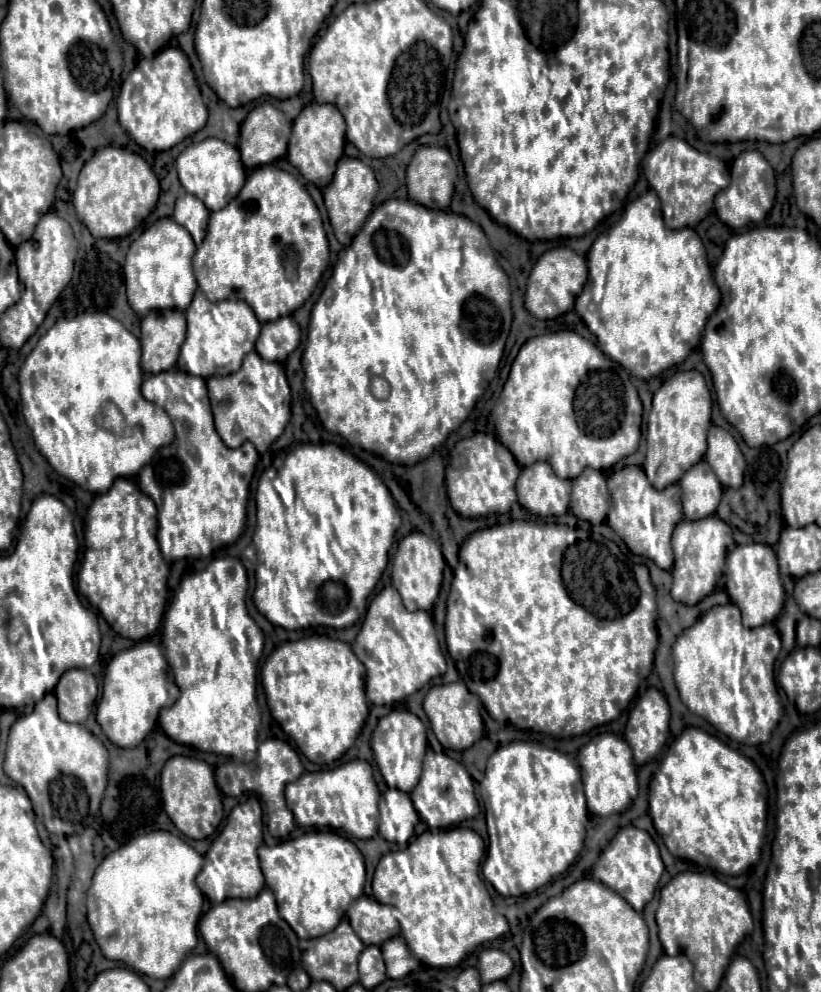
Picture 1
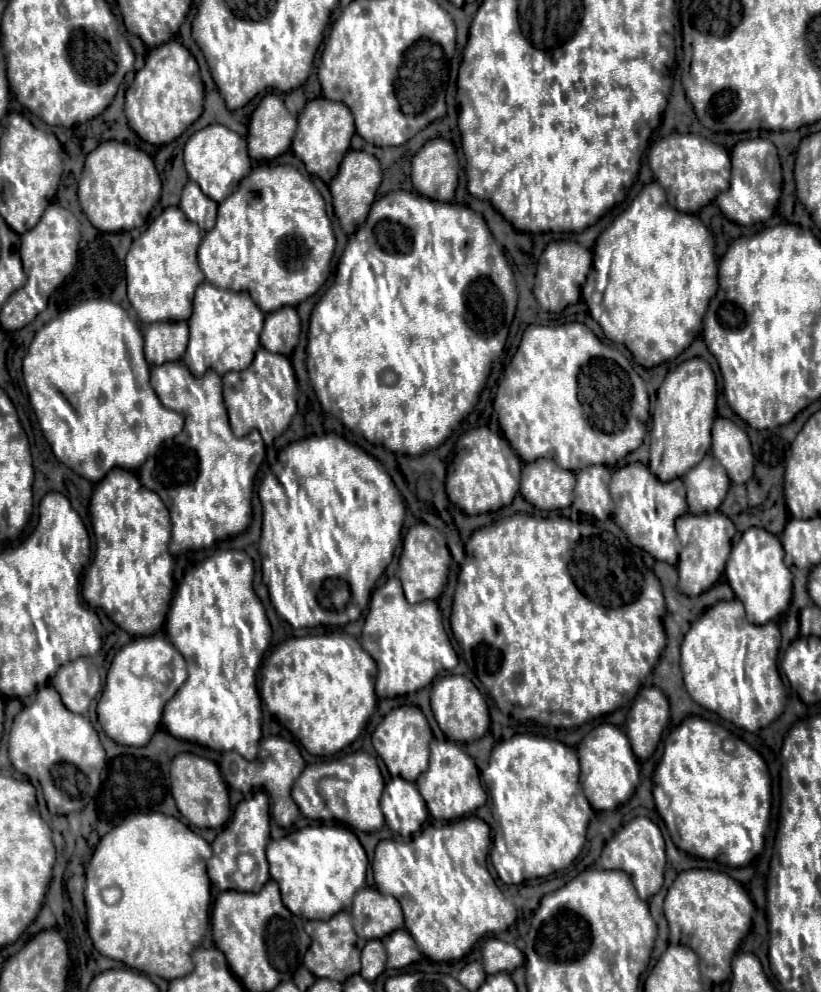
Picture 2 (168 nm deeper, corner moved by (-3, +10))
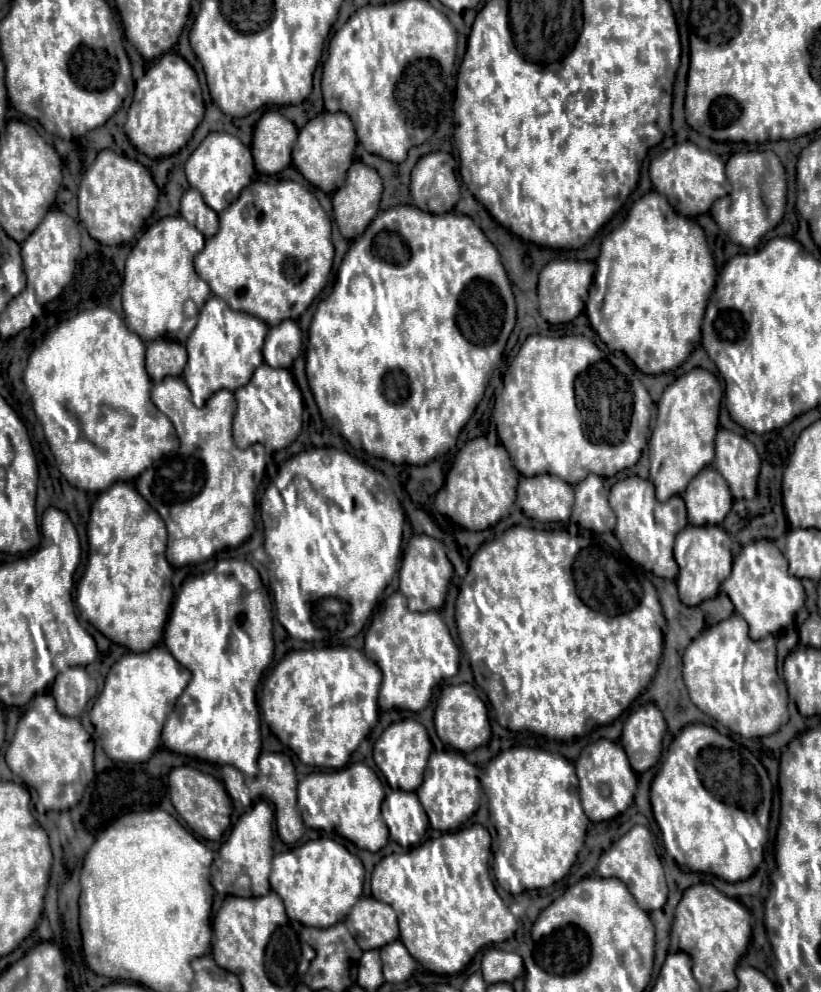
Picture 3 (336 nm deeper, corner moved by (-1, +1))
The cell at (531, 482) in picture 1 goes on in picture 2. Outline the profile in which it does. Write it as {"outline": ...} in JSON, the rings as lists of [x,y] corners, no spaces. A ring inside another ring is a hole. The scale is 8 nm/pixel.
{"outline":[[[538,458],[524,464],[520,494],[540,510],[560,510],[572,504],[574,472],[562,470],[554,460]]]}

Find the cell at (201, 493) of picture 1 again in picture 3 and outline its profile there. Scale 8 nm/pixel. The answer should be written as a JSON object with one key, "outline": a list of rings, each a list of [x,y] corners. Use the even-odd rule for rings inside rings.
{"outline":[[[166,377],[160,383],[152,385],[154,405],[174,423],[178,437],[182,439],[182,449],[178,451],[178,473],[142,473],[136,479],[138,493],[160,513],[168,527],[168,551],[166,557],[172,567],[182,567],[190,563],[202,563],[222,550],[233,549],[242,545],[254,531],[254,511],[256,511],[255,493],[266,475],[266,466],[270,459],[263,445],[252,445],[246,451],[240,451],[232,439],[232,417],[236,413],[234,393],[220,389],[198,409],[190,401],[190,391],[180,377]]]}

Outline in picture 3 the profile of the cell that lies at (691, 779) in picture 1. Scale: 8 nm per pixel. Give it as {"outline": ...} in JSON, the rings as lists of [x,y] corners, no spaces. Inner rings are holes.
{"outline":[[[702,723],[686,725],[678,733],[678,737],[668,747],[658,775],[652,781],[652,811],[662,831],[666,853],[670,853],[680,867],[696,873],[716,875],[728,883],[738,883],[750,879],[764,857],[770,801],[766,799],[758,811],[748,813],[740,807],[718,801],[710,791],[706,791],[696,771],[696,759],[708,745],[730,747],[734,743],[732,739],[714,731],[714,727]]]}

